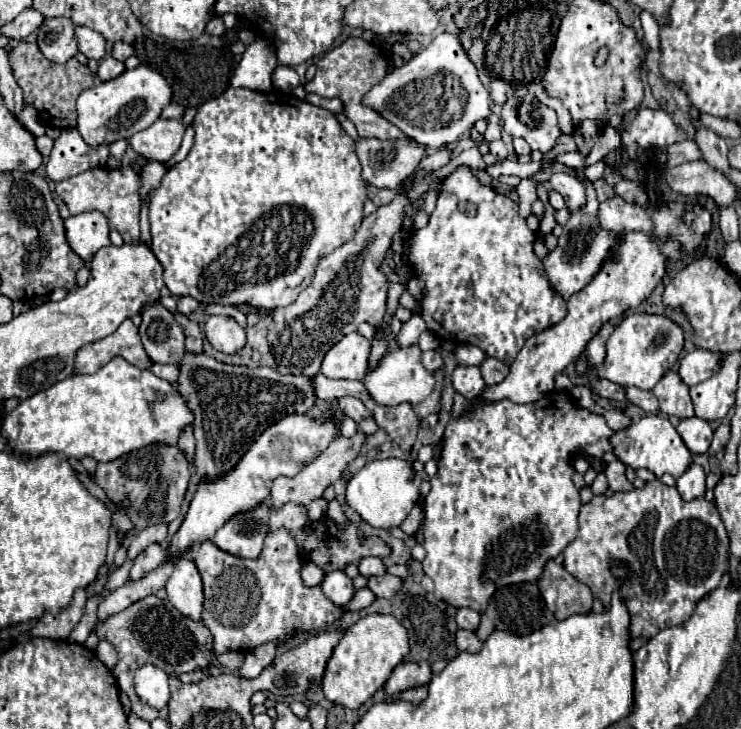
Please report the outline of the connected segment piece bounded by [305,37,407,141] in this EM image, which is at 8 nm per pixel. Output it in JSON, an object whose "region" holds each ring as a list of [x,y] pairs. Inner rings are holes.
{"region":[[[349,37],[341,45],[337,45],[335,49],[331,49],[323,57],[319,57],[315,61],[315,67],[317,67],[317,73],[315,73],[313,81],[305,83],[305,91],[317,93],[325,99],[333,99],[333,97],[341,99],[343,115],[355,123],[357,133],[361,137],[367,137],[367,139],[377,137],[377,139],[393,139],[393,141],[407,139],[401,129],[391,125],[381,113],[375,113],[375,109],[371,109],[363,103],[363,97],[369,93],[369,89],[373,89],[379,81],[383,81],[383,77],[387,77],[387,73],[395,71],[391,61],[381,53],[381,49],[377,45],[367,43],[361,37]]]}

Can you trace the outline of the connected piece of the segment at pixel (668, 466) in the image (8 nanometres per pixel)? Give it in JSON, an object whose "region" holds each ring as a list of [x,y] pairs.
{"region":[[[645,415],[637,423],[631,423],[625,429],[613,431],[611,445],[613,445],[615,457],[621,463],[625,463],[633,469],[645,467],[651,473],[655,473],[657,477],[661,477],[663,473],[679,477],[679,475],[685,473],[687,465],[691,463],[691,451],[685,447],[683,439],[675,431],[675,427],[669,423],[669,419],[663,417],[663,415]]]}

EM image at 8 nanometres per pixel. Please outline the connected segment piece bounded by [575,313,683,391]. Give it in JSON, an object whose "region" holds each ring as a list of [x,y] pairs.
{"region":[[[629,313],[615,327],[613,335],[607,341],[605,361],[601,365],[593,365],[589,357],[581,353],[575,361],[575,373],[587,375],[589,369],[595,369],[599,379],[607,379],[621,387],[639,387],[651,391],[657,385],[657,381],[663,377],[663,373],[675,365],[681,347],[683,347],[683,333],[667,317]]]}

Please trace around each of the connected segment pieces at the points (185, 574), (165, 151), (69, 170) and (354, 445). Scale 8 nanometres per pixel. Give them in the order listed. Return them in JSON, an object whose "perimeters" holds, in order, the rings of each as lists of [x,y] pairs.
{"perimeters":[[[[181,559],[167,581],[167,597],[185,617],[201,621],[203,611],[203,583],[191,559]]],[[[157,119],[147,129],[135,133],[129,141],[141,157],[165,163],[177,153],[183,135],[185,135],[185,125],[181,121]]],[[[63,129],[55,139],[55,151],[47,163],[47,175],[61,181],[79,175],[93,167],[105,167],[109,161],[109,145],[91,147],[83,141],[77,129]]],[[[357,431],[357,435],[351,437],[351,439],[335,437],[335,441],[331,441],[331,445],[327,447],[327,451],[323,451],[315,461],[311,461],[311,463],[309,463],[305,469],[301,469],[295,477],[291,477],[291,479],[289,479],[289,477],[277,477],[277,479],[273,481],[273,489],[271,489],[271,493],[269,493],[269,497],[267,497],[267,505],[269,505],[271,509],[281,509],[281,507],[287,505],[287,503],[297,503],[297,505],[309,507],[311,501],[321,499],[321,497],[323,497],[323,491],[325,491],[329,485],[333,485],[333,483],[341,477],[341,473],[345,471],[345,467],[355,459],[355,455],[357,455],[357,451],[361,449],[365,437],[367,437],[367,435],[365,435],[363,431]]]]}

